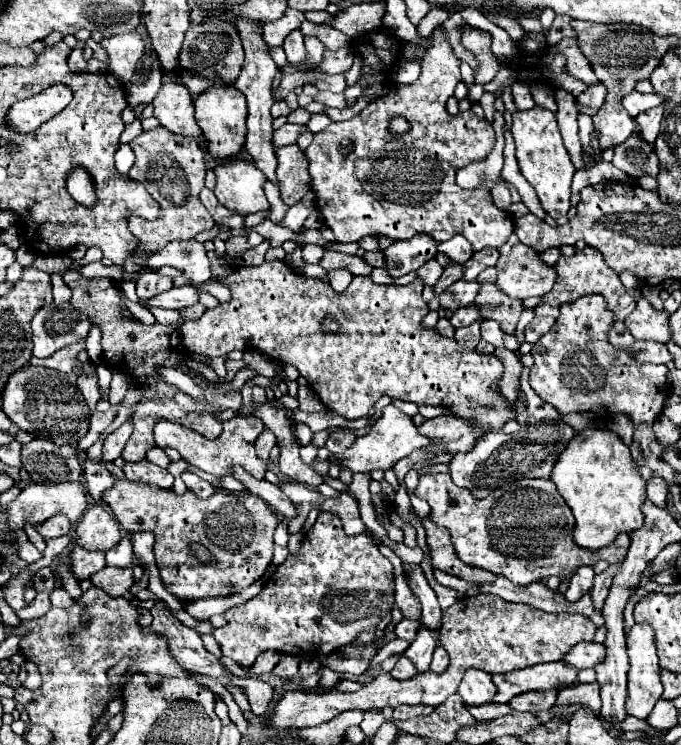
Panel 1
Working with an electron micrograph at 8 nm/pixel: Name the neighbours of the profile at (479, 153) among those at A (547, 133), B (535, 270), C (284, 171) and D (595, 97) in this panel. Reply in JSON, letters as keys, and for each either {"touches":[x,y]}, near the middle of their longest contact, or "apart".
{"A":"apart","B":{"touches":[506,240]},"C":{"touches":[308,169]},"D":"apart"}

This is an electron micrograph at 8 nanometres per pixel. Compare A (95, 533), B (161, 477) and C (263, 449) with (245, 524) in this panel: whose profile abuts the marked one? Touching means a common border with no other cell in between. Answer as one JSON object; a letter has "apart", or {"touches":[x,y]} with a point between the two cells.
{"A":{"touches":[115,519]},"B":{"touches":[148,482]},"C":"apart"}

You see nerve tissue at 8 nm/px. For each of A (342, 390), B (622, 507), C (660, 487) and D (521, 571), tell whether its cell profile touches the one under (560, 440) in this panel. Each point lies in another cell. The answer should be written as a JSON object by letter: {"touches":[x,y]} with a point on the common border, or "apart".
{"A":{"touches":[492,431]},"B":{"touches":[557,456]},"C":"apart","D":{"touches":[468,489]}}

